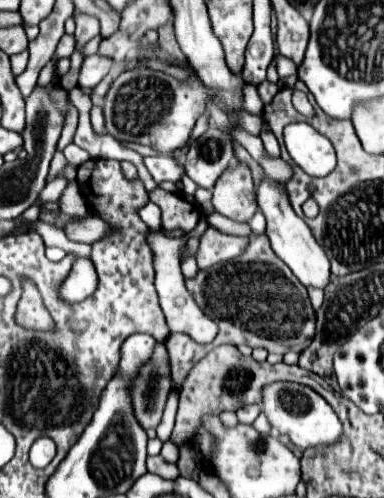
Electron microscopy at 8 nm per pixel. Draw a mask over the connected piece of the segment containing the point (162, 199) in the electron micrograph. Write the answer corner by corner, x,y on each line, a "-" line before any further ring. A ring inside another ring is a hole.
157,188
155,192
151,192
151,202
155,202
161,210
163,210
163,230
175,230
181,228
185,232
193,230
195,224
199,222
199,210
197,206
189,204
187,200
183,200
177,194
165,192
161,188

